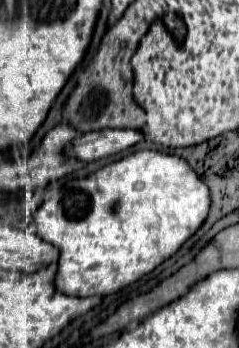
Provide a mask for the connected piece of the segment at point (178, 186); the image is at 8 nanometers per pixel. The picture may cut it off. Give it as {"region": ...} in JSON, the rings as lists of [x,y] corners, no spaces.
{"region":[[[138,150],[86,178],[68,180],[60,192],[54,192],[38,208],[34,220],[40,238],[60,248],[56,288],[68,296],[108,296],[138,282],[176,254],[206,222],[210,204],[210,188],[184,158],[158,150]]]}

